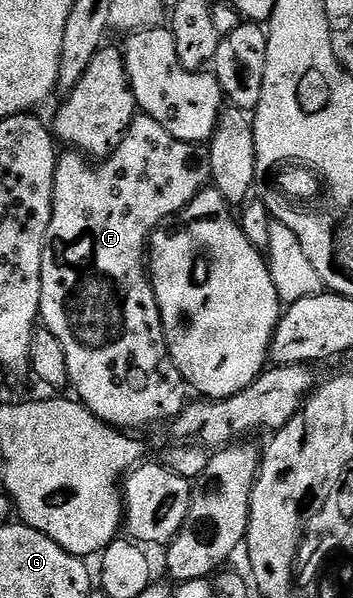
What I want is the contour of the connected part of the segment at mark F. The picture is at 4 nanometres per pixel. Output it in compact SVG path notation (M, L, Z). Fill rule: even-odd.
M138 113L130 124L128 132L121 137L113 153L100 163L91 164L90 159L80 152L65 152L58 157L53 181L53 215L47 228L45 247L43 248L43 272L41 273L41 312L40 321L44 329L52 332L63 347L63 356L67 356L67 372L72 389L77 389L76 397L95 416L99 416L108 426L116 426L122 432L137 432L140 426L153 426L156 422L168 423L177 417L187 405L185 390L187 383L183 375L172 362L165 343L164 328L161 323L159 304L156 303L155 292L152 290L150 274L147 269L147 243L153 231L165 223L174 214L180 213L185 206L195 200L198 193L210 185L209 159L200 145L183 140L175 140L163 124L151 120L151 116Z

